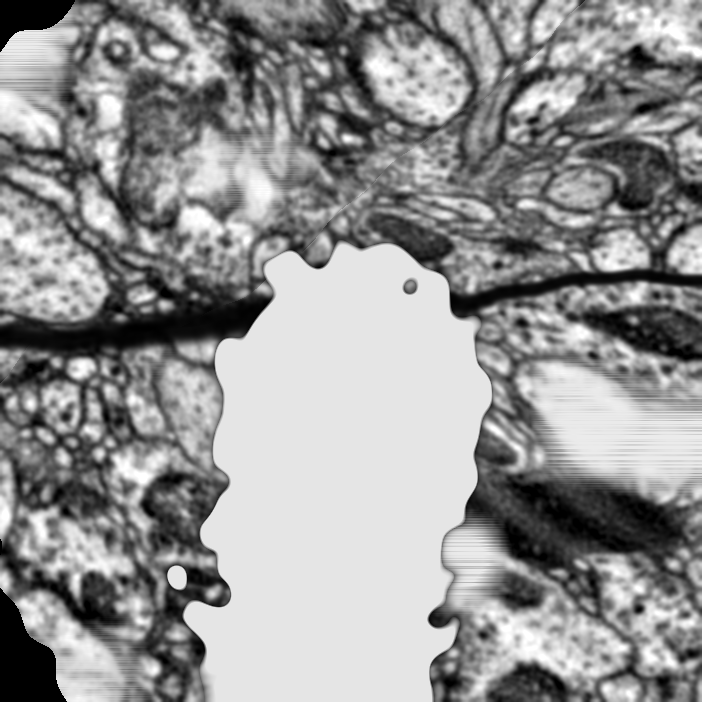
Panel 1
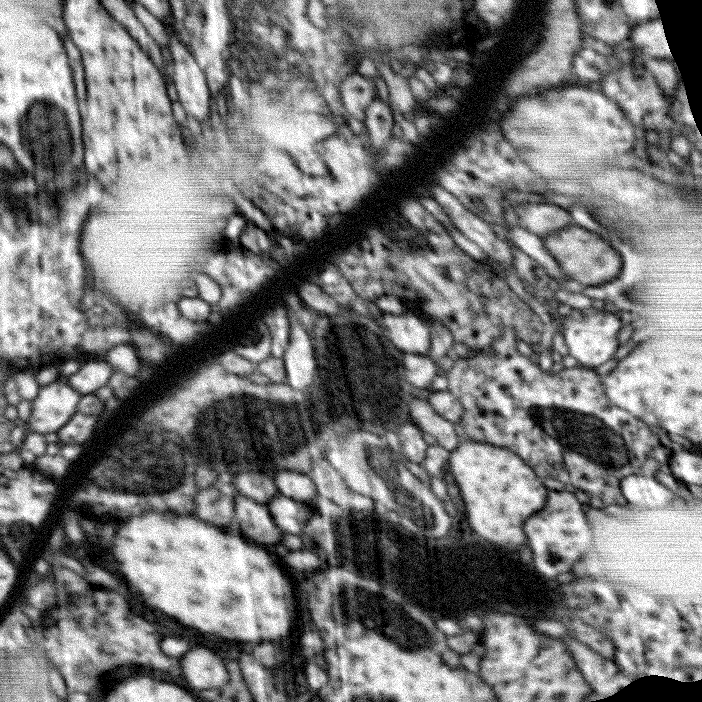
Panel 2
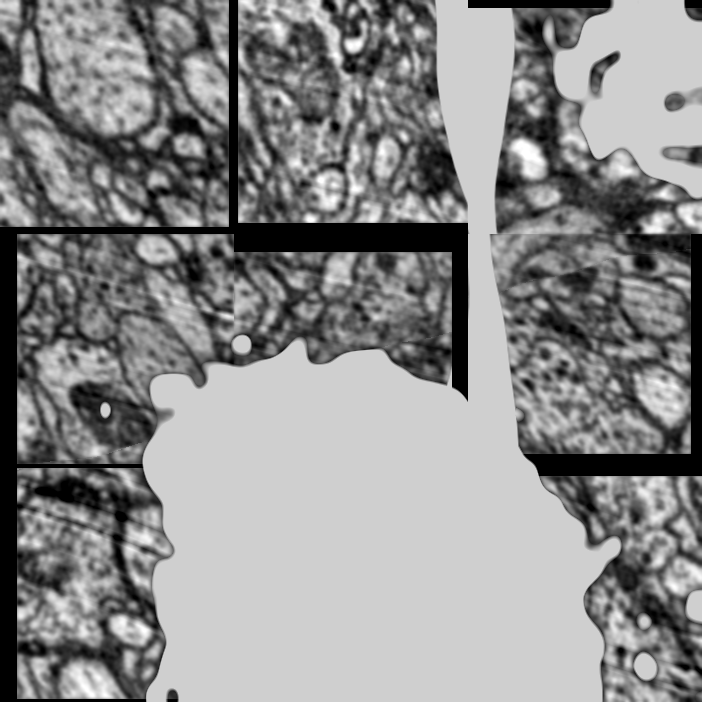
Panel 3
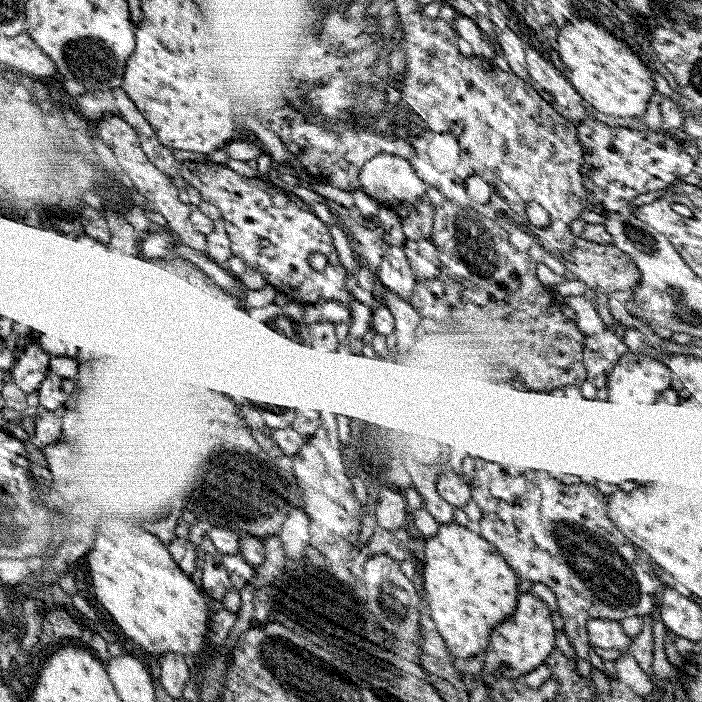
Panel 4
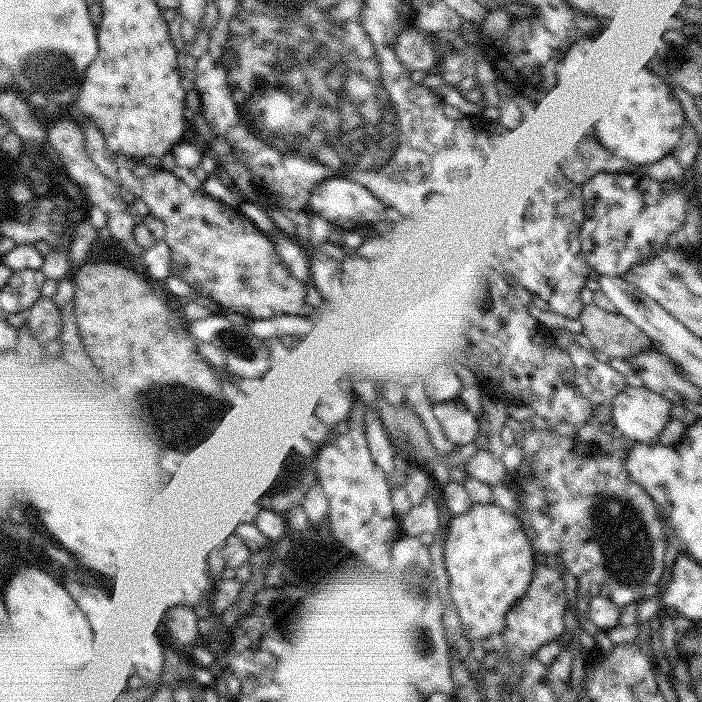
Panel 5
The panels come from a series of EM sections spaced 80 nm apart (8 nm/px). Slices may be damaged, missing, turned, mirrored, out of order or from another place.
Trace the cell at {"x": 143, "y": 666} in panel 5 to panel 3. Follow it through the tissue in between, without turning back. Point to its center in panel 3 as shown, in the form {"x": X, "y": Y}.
{"x": 131, "y": 630}

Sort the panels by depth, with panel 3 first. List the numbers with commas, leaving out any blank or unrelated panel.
3, 1, 2, 4, 5

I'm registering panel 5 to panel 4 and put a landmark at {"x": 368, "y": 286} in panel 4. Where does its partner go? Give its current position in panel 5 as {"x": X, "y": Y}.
{"x": 333, "y": 299}

